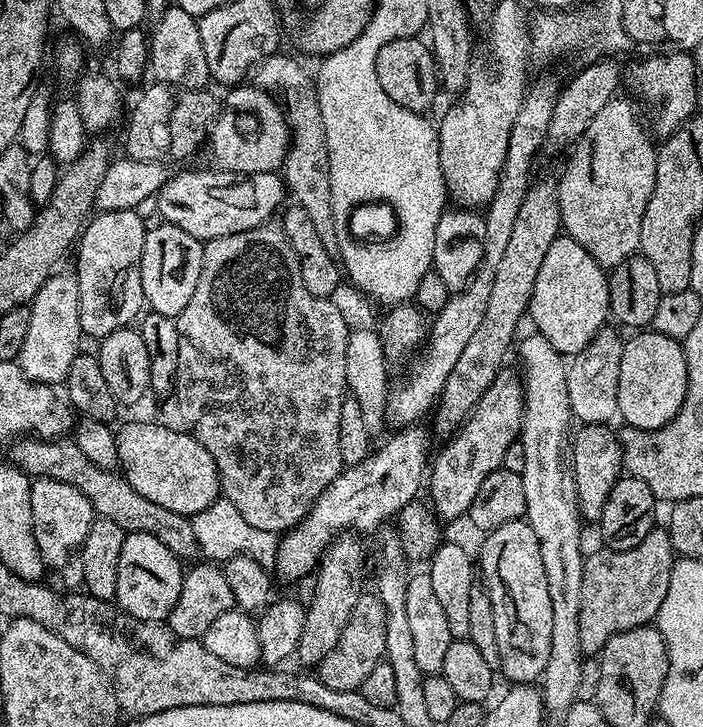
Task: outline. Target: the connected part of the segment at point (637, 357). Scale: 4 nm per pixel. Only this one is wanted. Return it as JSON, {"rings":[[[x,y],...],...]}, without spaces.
{"rings":[[[651,330],[637,331],[625,339],[622,370],[618,370],[618,416],[627,427],[654,430],[666,426],[678,414],[687,385],[681,341]]]}

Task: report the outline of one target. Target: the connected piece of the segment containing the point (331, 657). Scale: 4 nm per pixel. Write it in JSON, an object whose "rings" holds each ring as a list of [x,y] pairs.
{"rings":[[[361,594],[354,610],[350,614],[350,622],[346,622],[346,630],[342,630],[342,638],[338,638],[338,646],[322,658],[318,666],[318,675],[330,690],[357,691],[362,681],[370,675],[370,670],[385,659],[386,650],[386,610],[382,602],[374,594]]]}

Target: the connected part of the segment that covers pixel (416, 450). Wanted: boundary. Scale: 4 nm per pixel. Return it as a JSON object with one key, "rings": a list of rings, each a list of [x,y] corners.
{"rings":[[[424,426],[403,427],[384,445],[368,453],[362,462],[340,471],[314,502],[314,506],[287,532],[280,536],[280,545],[274,553],[275,571],[288,580],[300,580],[315,573],[320,557],[337,536],[351,530],[356,534],[376,532],[380,524],[399,517],[400,511],[421,495],[430,468],[428,456],[429,429]]]}

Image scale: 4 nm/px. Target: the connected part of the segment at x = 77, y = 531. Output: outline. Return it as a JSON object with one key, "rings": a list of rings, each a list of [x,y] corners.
{"rings":[[[50,478],[32,480],[30,514],[34,514],[34,538],[38,542],[38,550],[45,565],[52,570],[66,566],[69,558],[79,553],[94,519],[90,502],[82,490],[74,490],[74,486]]]}

